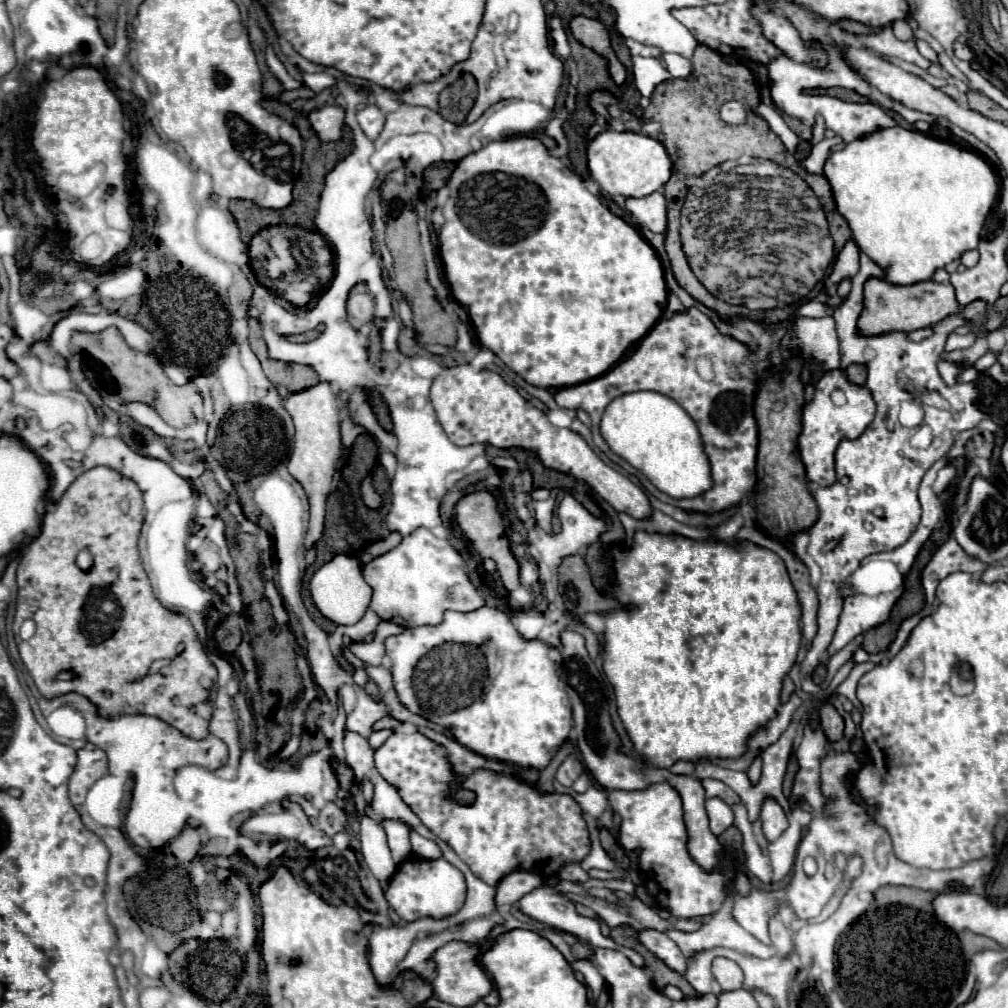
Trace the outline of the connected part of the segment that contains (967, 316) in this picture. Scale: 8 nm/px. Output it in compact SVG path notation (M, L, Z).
M870 278L864 284L864 312L858 320L858 328L864 334L882 334L882 332L912 332L918 328L932 326L934 322L942 322L948 316L962 316L970 326L976 326L980 322L986 322L986 312L988 304L984 300L970 302L970 306L958 306L954 286L950 282L946 284L936 284L934 280L918 282L912 286L892 286L884 280Z

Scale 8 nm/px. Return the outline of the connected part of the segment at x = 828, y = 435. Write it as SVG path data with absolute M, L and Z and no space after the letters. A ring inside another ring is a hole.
M830 370L830 374L822 374L822 378L816 382L816 394L810 404L804 406L802 412L802 434L798 438L800 456L806 466L806 478L818 486L832 486L836 484L834 474L834 452L842 438L858 438L868 424L872 422L876 412L876 404L872 398L872 392L866 386L858 386L848 380L846 370ZM834 390L842 390L846 394L844 406L834 406L830 400L830 394Z

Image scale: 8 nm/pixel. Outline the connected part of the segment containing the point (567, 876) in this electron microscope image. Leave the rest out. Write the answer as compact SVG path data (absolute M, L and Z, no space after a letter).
M568 864L558 872L560 880L568 880L568 882L588 882L590 876L588 872L580 870L580 864Z

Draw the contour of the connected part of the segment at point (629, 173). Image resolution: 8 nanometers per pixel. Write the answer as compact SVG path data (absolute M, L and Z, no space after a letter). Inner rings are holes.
M606 130L588 146L588 172L598 182L600 190L610 196L642 198L660 190L668 182L672 174L672 162L664 146L650 136Z

